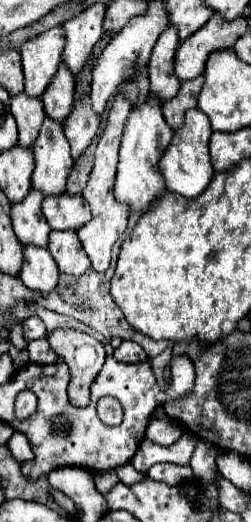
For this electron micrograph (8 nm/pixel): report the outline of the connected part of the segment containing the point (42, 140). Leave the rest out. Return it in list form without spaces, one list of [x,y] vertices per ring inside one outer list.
[[[44,118],[42,130],[34,142],[36,168],[32,172],[32,186],[48,194],[66,192],[66,180],[72,166],[70,144],[62,132],[62,124]]]

